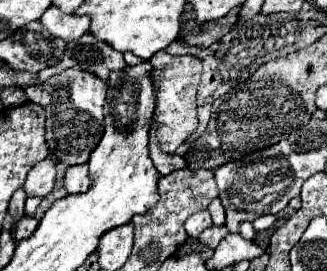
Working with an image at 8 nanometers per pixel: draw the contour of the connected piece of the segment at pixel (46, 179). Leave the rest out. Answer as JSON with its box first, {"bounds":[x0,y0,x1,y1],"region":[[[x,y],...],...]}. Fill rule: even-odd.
{"bounds":[24,155,56,197],"region":[[[48,155],[44,161],[34,165],[34,169],[28,173],[24,189],[26,189],[28,197],[32,197],[32,195],[46,197],[54,187],[54,179],[56,179],[56,159],[52,159],[52,155]]]}

